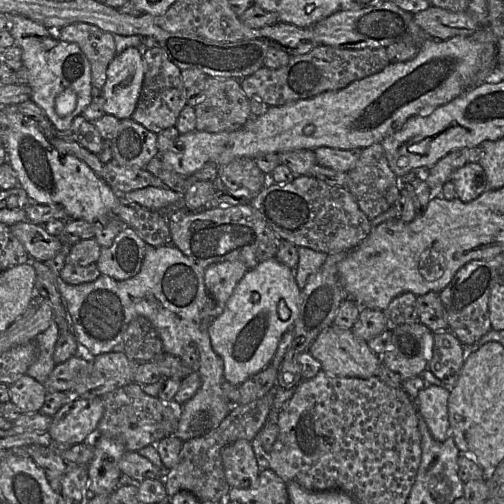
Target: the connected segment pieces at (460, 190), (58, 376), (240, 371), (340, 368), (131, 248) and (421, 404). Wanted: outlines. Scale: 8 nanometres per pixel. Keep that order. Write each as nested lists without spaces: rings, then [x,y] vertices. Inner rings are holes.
[[[466,163],[453,172],[451,180],[462,202],[473,201],[488,189],[487,176],[480,163]]]
[[[75,355],[67,361],[57,364],[48,379],[43,383],[47,393],[51,391],[67,392],[92,372],[92,361]]]
[[[277,258],[249,269],[235,287],[223,312],[209,326],[211,345],[223,361],[224,377],[240,386],[273,360],[283,335],[293,329],[301,305],[301,291],[294,270]]]
[[[331,325],[324,329],[308,351],[316,358],[322,367],[322,371],[338,377],[370,378],[378,376],[382,356],[377,355],[368,346],[367,342],[356,336],[352,329],[344,329]]]
[[[124,227],[115,237],[112,245],[101,248],[96,263],[102,275],[115,280],[126,280],[141,269],[147,243],[130,227]]]
[[[426,385],[418,394],[417,407],[423,416],[432,437],[445,441],[451,436],[448,401],[450,392],[437,385]]]

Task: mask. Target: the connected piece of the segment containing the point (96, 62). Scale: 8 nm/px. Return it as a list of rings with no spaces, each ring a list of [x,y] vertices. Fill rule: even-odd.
[[[73,23],[53,29],[57,38],[77,44],[91,67],[92,86],[102,89],[110,62],[116,56],[113,34],[87,23]]]

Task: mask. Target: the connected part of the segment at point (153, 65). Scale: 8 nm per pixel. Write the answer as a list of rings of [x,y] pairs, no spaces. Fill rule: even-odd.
[[[160,46],[147,48],[143,53],[143,63],[145,73],[142,89],[131,119],[158,134],[176,125],[181,111],[187,104],[181,69],[169,59]]]

